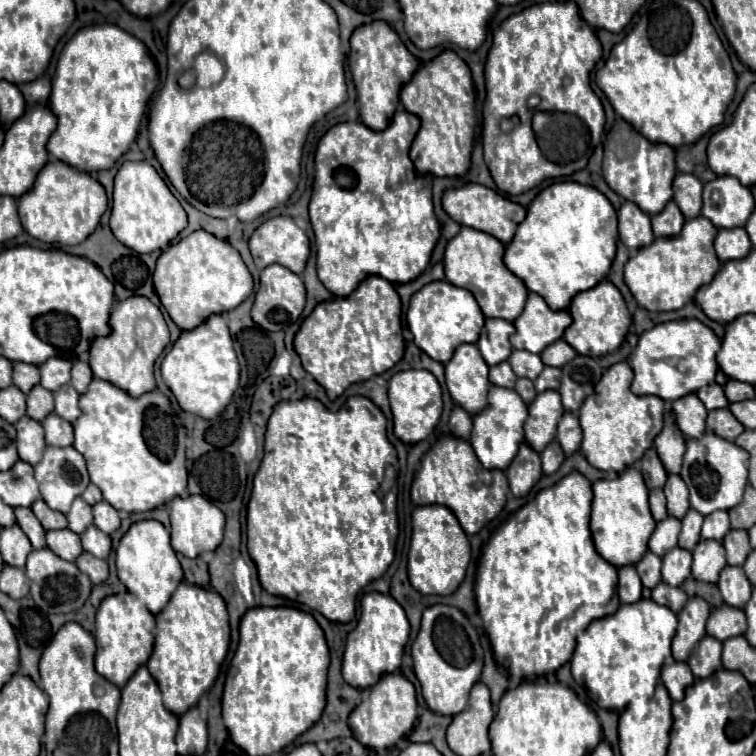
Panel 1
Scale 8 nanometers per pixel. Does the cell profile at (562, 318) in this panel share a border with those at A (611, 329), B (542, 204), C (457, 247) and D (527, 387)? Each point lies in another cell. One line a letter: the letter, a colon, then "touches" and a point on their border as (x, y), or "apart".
A: touches (569, 324)
B: touches (547, 302)
C: touches (523, 308)
D: apart

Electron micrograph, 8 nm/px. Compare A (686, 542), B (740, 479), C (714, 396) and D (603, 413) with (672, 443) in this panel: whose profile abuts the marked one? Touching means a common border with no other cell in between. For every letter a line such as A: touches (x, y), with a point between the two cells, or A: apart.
A: apart
B: touches (682, 458)
C: apart
D: touches (661, 428)

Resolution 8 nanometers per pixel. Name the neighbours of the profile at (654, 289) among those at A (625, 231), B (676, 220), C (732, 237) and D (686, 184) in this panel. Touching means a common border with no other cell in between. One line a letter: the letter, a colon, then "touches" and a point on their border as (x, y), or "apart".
A: touches (645, 246)
B: touches (672, 235)
C: touches (714, 248)
D: touches (692, 217)

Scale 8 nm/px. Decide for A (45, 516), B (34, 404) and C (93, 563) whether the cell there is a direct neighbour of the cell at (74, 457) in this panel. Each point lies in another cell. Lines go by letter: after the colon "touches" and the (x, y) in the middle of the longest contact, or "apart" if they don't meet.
A: touches (51, 507)
B: apart
C: apart

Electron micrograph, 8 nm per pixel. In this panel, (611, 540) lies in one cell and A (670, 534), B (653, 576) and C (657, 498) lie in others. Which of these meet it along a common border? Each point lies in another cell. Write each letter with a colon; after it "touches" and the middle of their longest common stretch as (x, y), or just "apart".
A: touches (649, 537)
B: touches (642, 557)
C: touches (650, 509)

